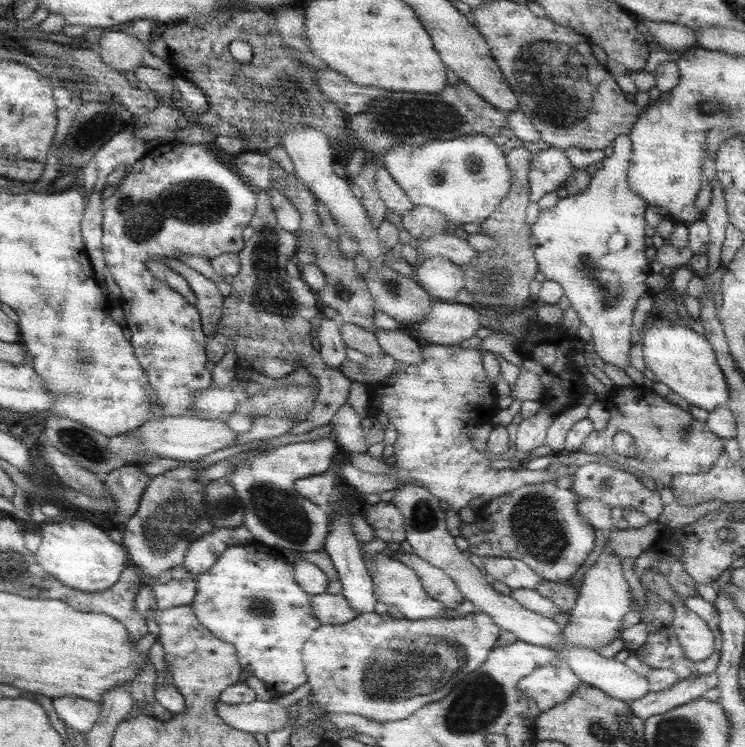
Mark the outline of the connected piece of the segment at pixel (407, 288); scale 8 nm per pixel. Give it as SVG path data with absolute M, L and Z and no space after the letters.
M385 265L381 268L370 267L370 271L364 275L363 279L367 282L368 290L374 300L376 313L387 314L402 325L422 322L428 317L433 299L414 278L398 274L388 265Z

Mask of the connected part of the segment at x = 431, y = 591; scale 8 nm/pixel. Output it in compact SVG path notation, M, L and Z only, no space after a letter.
M398 550L392 558L412 568L428 596L441 602L447 609L456 609L464 601L461 590L458 590L452 578L419 558L417 554Z

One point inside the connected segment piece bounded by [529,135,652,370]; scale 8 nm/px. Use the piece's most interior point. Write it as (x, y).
(592, 244)

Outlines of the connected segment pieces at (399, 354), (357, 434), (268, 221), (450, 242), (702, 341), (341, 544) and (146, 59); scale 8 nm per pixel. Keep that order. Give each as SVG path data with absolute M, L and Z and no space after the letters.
M378 328L376 332L379 347L386 355L402 364L418 364L423 361L422 343L399 330Z
M343 404L333 416L334 428L332 437L338 446L353 454L367 454L369 444L365 441L365 434L360 424L361 417L350 407Z
M257 190L257 203L250 221L254 228L252 237L245 242L244 248L238 253L240 268L231 283L232 290L228 298L224 298L222 316L217 331L207 337L205 342L206 356L217 363L225 353L226 347L232 345L237 354L236 366L243 369L252 368L252 361L257 356L270 352L282 360L294 360L297 368L308 368L311 356L317 351L312 345L314 332L312 318L322 315L322 307L317 300L316 292L310 288L302 278L290 276L287 273L287 264L293 259L297 250L297 235L284 230L278 223L267 190Z
M443 232L442 234L437 234L432 238L420 238L417 239L420 248L418 254L424 258L440 257L449 260L450 262L457 264L459 267L472 262L479 254L477 250L474 250L468 241L456 237L456 235L449 232Z
M655 319L646 323L639 344L643 348L646 368L652 370L658 382L668 386L688 404L708 412L727 404L729 388L724 373L717 364L711 342L704 335L696 333L686 323Z
M357 508L356 510L352 510L351 512L342 512L342 514L336 514L334 516L334 522L332 522L332 528L329 530L329 534L326 538L325 548L323 551L330 556L330 560L334 563L334 568L338 571L338 579L342 583L342 594L345 596L348 604L355 610L358 611L359 614L362 613L371 613L374 612L374 604L377 601L375 597L375 590L373 580L368 574L368 570L366 570L366 566L364 566L364 559L363 554L360 552L360 544L358 544L358 540L356 536L352 534L352 528L350 528L350 521L352 521L352 514L355 511L359 511L360 509Z
M125 31L104 33L100 40L99 54L106 67L120 74L126 75L127 72L144 66L172 74L166 61L154 57L149 46Z

